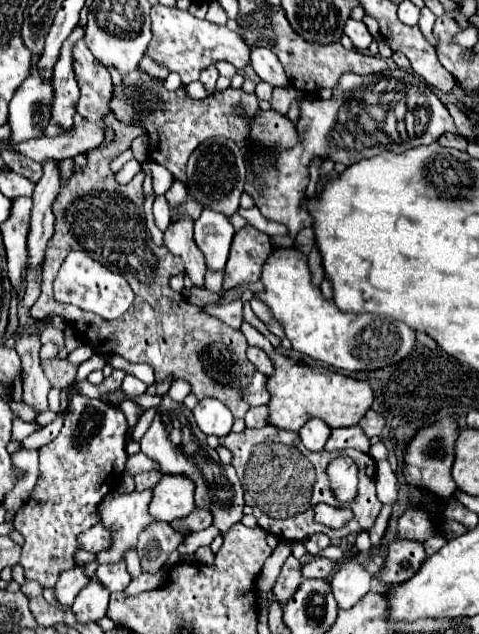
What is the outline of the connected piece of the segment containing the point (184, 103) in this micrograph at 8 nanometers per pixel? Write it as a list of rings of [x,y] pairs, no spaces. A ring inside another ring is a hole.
[[[137,68],[129,74],[123,74],[121,86],[113,86],[109,110],[123,124],[143,126],[149,136],[149,160],[165,166],[177,180],[187,184],[185,166],[193,154],[193,148],[211,136],[225,136],[241,146],[247,140],[251,120],[259,110],[259,100],[255,94],[233,88],[217,91],[205,100],[191,100],[185,92],[185,84],[181,84],[175,92],[169,92],[165,90],[161,78],[153,78]],[[237,108],[241,108],[243,114],[239,114]]]

